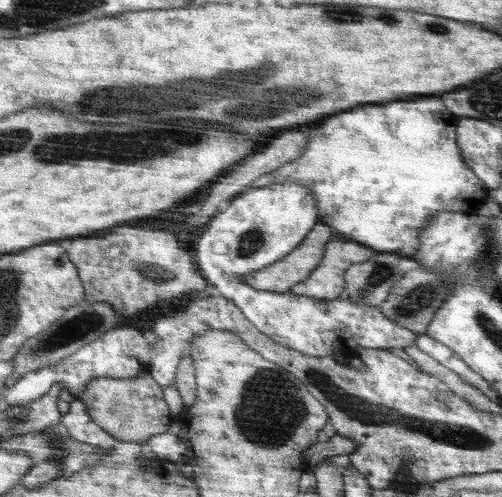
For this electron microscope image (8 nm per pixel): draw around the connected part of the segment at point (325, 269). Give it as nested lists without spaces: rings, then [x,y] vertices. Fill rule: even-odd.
[[[337,236],[329,239],[325,256],[317,265],[317,270],[309,278],[291,287],[297,295],[313,296],[317,299],[336,299],[345,287],[347,270],[352,264],[369,260],[377,252],[357,241]]]

